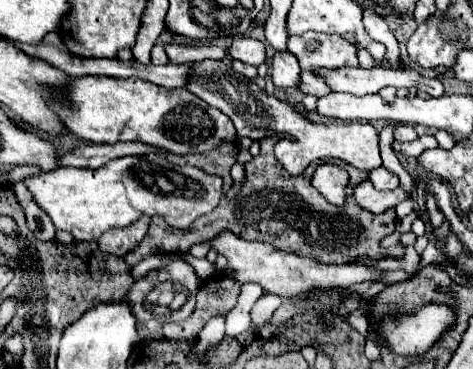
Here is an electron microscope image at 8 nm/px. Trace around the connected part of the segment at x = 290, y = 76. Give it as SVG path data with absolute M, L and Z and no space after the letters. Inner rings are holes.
M275 53L273 57L273 69L271 69L271 77L275 87L287 89L287 87L297 87L299 85L299 73L301 67L295 61L293 53Z

